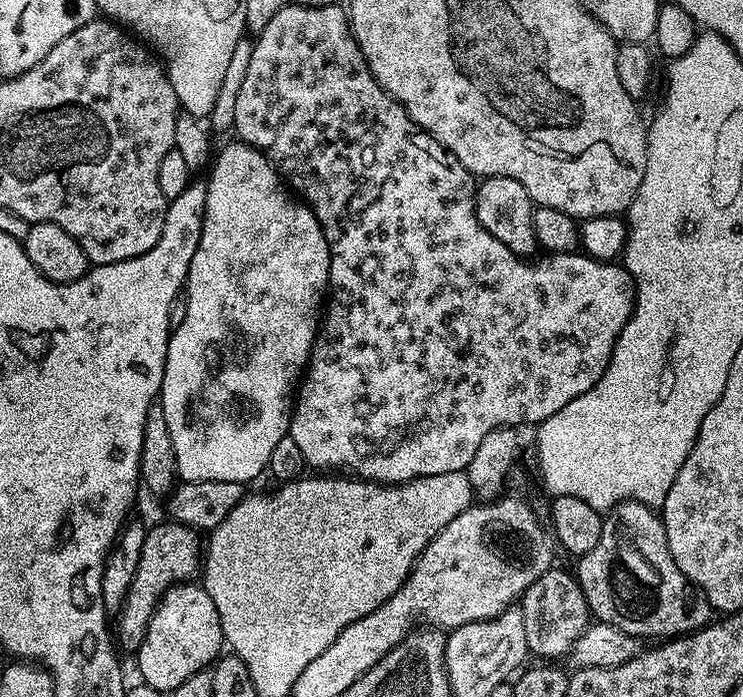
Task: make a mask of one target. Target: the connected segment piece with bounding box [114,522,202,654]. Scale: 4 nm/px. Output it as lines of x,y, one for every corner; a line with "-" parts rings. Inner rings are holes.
175,522
167,523
156,524
145,531
142,558
138,558
138,570
134,574
134,582
130,582
130,590
118,609
120,621
117,624
115,621
114,624
116,631
114,640
119,647
121,644
128,654
135,653
142,638
146,638
152,611
155,610
156,603
168,593
168,589
176,584
191,581
195,577
192,575
195,572
197,575
202,568
202,540
196,537
199,536
197,529

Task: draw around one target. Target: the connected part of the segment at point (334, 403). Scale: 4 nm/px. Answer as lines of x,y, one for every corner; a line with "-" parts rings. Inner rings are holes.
288,2
285,3
282,10
278,10
278,14
274,14
274,18
270,18
270,22
266,22
266,26
255,37
252,46
250,66
246,66
246,78
242,82
241,92
238,93
238,102
234,105
234,122
232,126
235,135
240,135
237,137
243,143
256,148
272,161
276,171
290,185
291,191
312,209
313,214
315,214
322,226
324,237
328,243
328,253
330,254
330,270
328,271
330,299
327,301
326,311
320,321
316,340
312,343
312,355
308,357
306,375
299,385
298,395
294,400
292,420
288,424
288,435
292,436
294,443
302,449
302,458
309,469
345,468
348,471
345,473
355,474
361,480
378,484
404,484
408,480
417,480
419,476
463,472
470,466
470,458
474,458
474,453
478,451
482,438
486,438
486,434
490,434
490,430
521,426
520,424
538,426
543,420
550,418
550,414
558,414
558,410
562,410
562,406
566,406
566,402
574,402
574,398
586,394
586,390
590,390
590,386
594,386
598,382
598,378
602,378
602,374
612,357
618,334
622,334
626,322
632,317
632,307
636,301
636,286
632,283
632,276
628,273
628,269
624,267
623,263
596,260
593,256
581,254
579,251
553,252
541,255
541,260
531,260
516,256
509,248
502,246
502,242
498,242
498,238
494,238
494,234
490,234
485,230
476,217
477,177
473,176
470,170
466,170
466,166
462,166
462,162
458,162
458,158
445,150
429,132
422,131
410,118
410,114
406,114
404,107
390,93
382,90
382,86
374,78
372,71
368,69
368,63
364,61
364,55
358,46
358,42
352,37
352,25
348,22
347,11
341,5
339,8
339,3
333,2
330,6
311,8
310,6
302,6
299,2

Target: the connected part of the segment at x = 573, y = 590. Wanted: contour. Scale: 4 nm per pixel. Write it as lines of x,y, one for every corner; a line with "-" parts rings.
559,566
549,568
546,574
542,574
542,578
538,578
538,582
530,585
520,597
518,607
522,610
522,622
526,622
529,653
548,662
559,661
559,656
560,659
567,657
574,642
578,642
590,623
588,603
580,584
571,571
563,572

